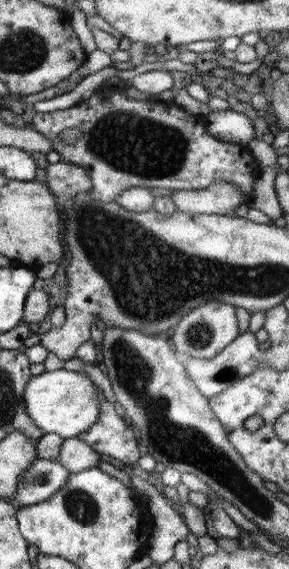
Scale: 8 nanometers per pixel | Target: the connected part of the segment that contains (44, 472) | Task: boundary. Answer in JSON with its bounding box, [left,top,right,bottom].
[16,458,70,506]

